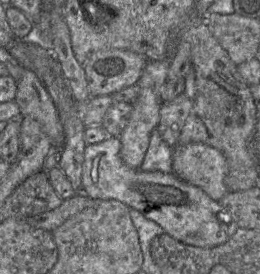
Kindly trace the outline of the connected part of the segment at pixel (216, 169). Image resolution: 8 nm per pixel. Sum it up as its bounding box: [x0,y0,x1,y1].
[172,143,229,201]

